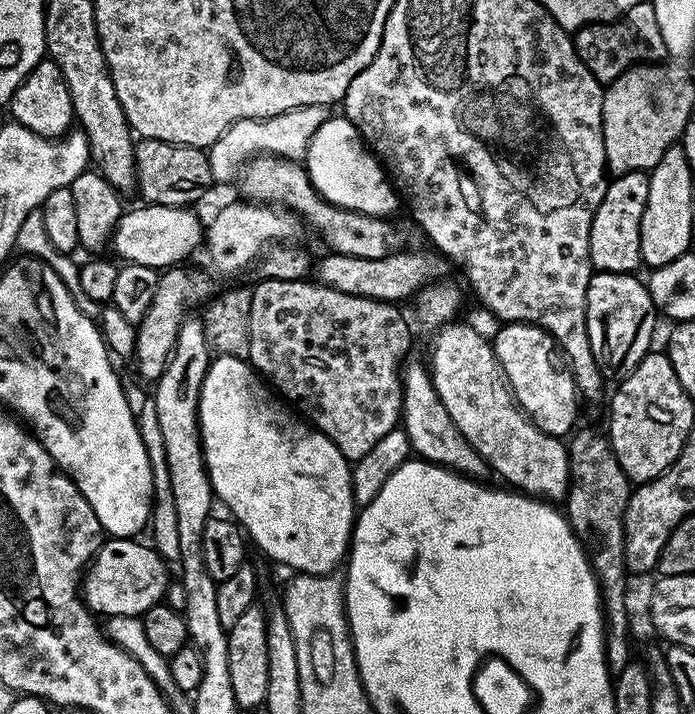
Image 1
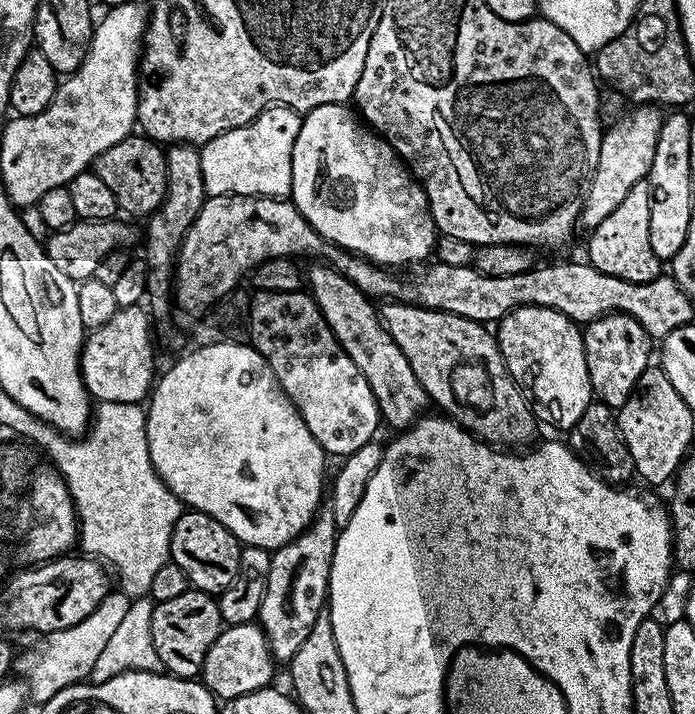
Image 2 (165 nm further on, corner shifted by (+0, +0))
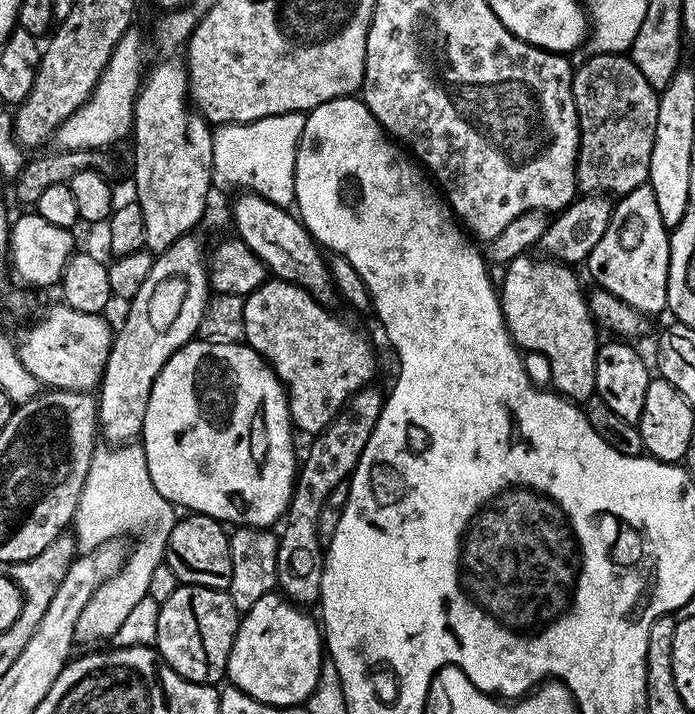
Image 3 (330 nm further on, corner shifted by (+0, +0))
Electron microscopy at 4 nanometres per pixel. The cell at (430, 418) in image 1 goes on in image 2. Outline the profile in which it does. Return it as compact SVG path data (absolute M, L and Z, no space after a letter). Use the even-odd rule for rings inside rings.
M316 262L306 272L306 288L312 301L330 326L336 343L346 350L346 354L362 370L366 382L370 382L370 390L374 390L374 398L378 402L381 421L392 430L403 430L412 427L429 407L430 401L422 382L414 378L414 370L410 370L410 362L406 362L406 354L398 350L398 342L390 338L380 320L377 305L354 282L350 282L340 272L335 272L327 263Z

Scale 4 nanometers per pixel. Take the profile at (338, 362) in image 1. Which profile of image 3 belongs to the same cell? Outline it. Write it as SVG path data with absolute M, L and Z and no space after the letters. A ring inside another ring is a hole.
M269 278L258 290L254 290L244 301L245 341L263 360L272 365L272 371L284 385L288 394L288 415L297 429L309 434L321 432L330 426L333 418L344 409L344 404L369 383L376 360L368 340L356 328L351 328L334 313L328 312L305 288L285 280Z

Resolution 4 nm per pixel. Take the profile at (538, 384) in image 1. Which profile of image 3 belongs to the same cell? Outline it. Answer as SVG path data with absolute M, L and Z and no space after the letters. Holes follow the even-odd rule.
M525 254L514 258L503 269L504 285L498 288L500 309L504 312L504 325L508 328L517 348L525 353L537 352L548 359L548 368L552 371L555 391L573 402L587 402L596 390L596 340L597 325L588 311L586 292L580 289L580 280L569 265L543 255Z

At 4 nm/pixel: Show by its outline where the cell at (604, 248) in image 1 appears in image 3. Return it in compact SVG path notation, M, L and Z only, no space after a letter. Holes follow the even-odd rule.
M643 184L615 201L610 226L588 255L586 269L596 279L596 288L606 289L626 306L645 314L663 313L668 306L669 239L670 229L662 222L652 185Z

